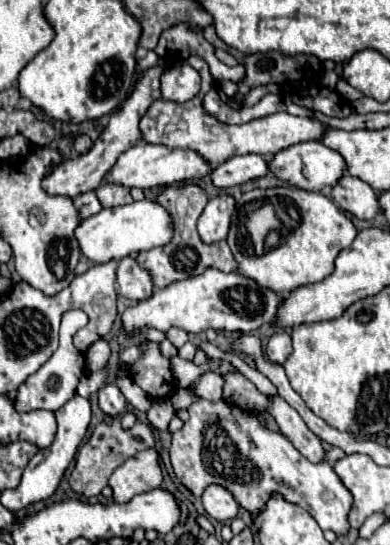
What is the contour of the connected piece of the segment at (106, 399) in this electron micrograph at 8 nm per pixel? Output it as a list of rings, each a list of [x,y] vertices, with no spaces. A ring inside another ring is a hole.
[[[105,384],[99,390],[99,408],[109,414],[109,416],[121,416],[127,408],[125,396],[121,394],[121,390],[115,384]]]

